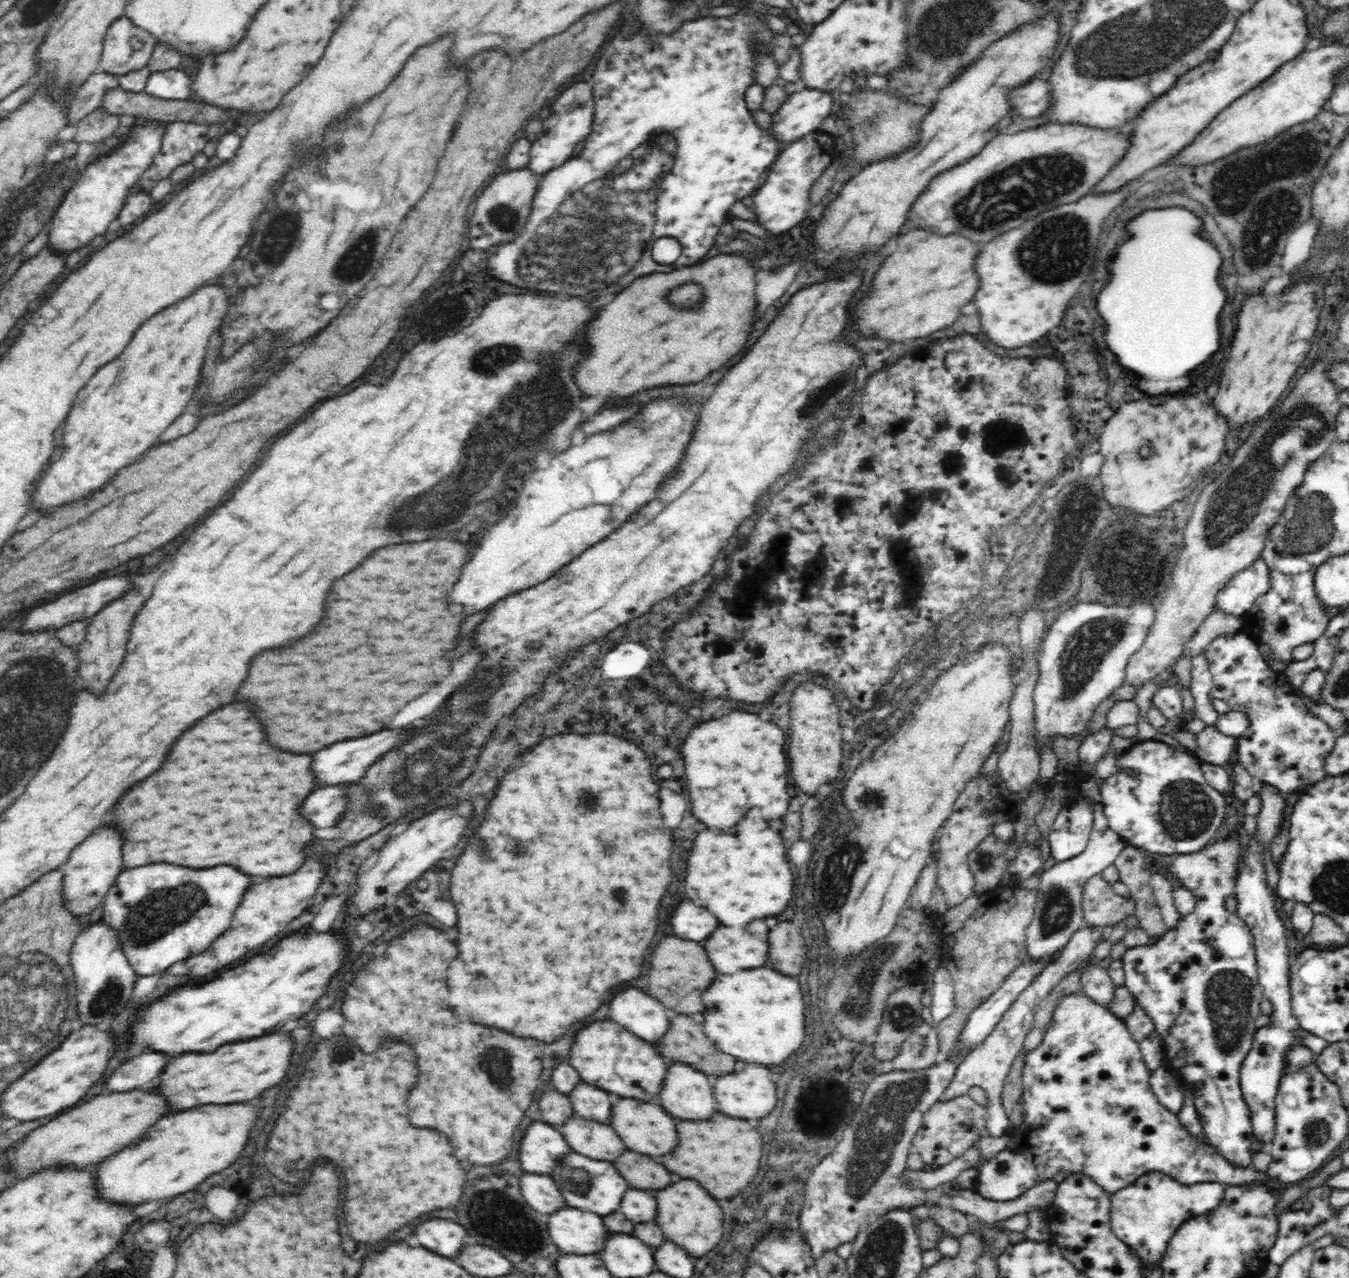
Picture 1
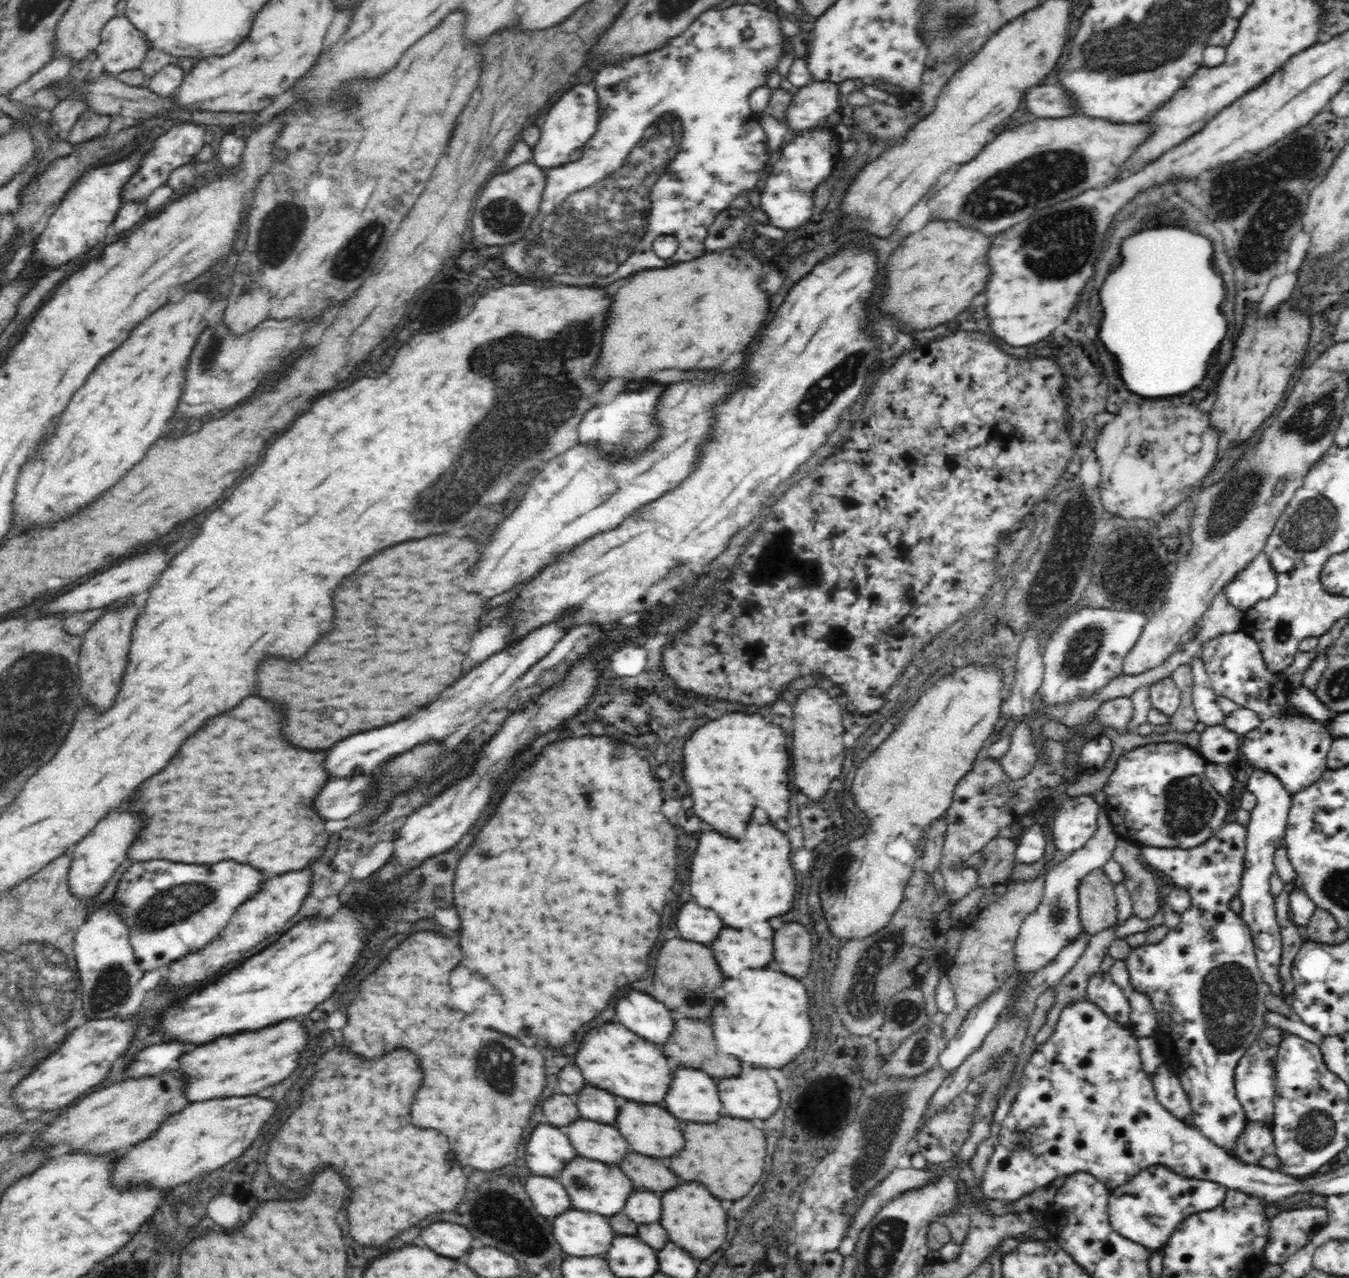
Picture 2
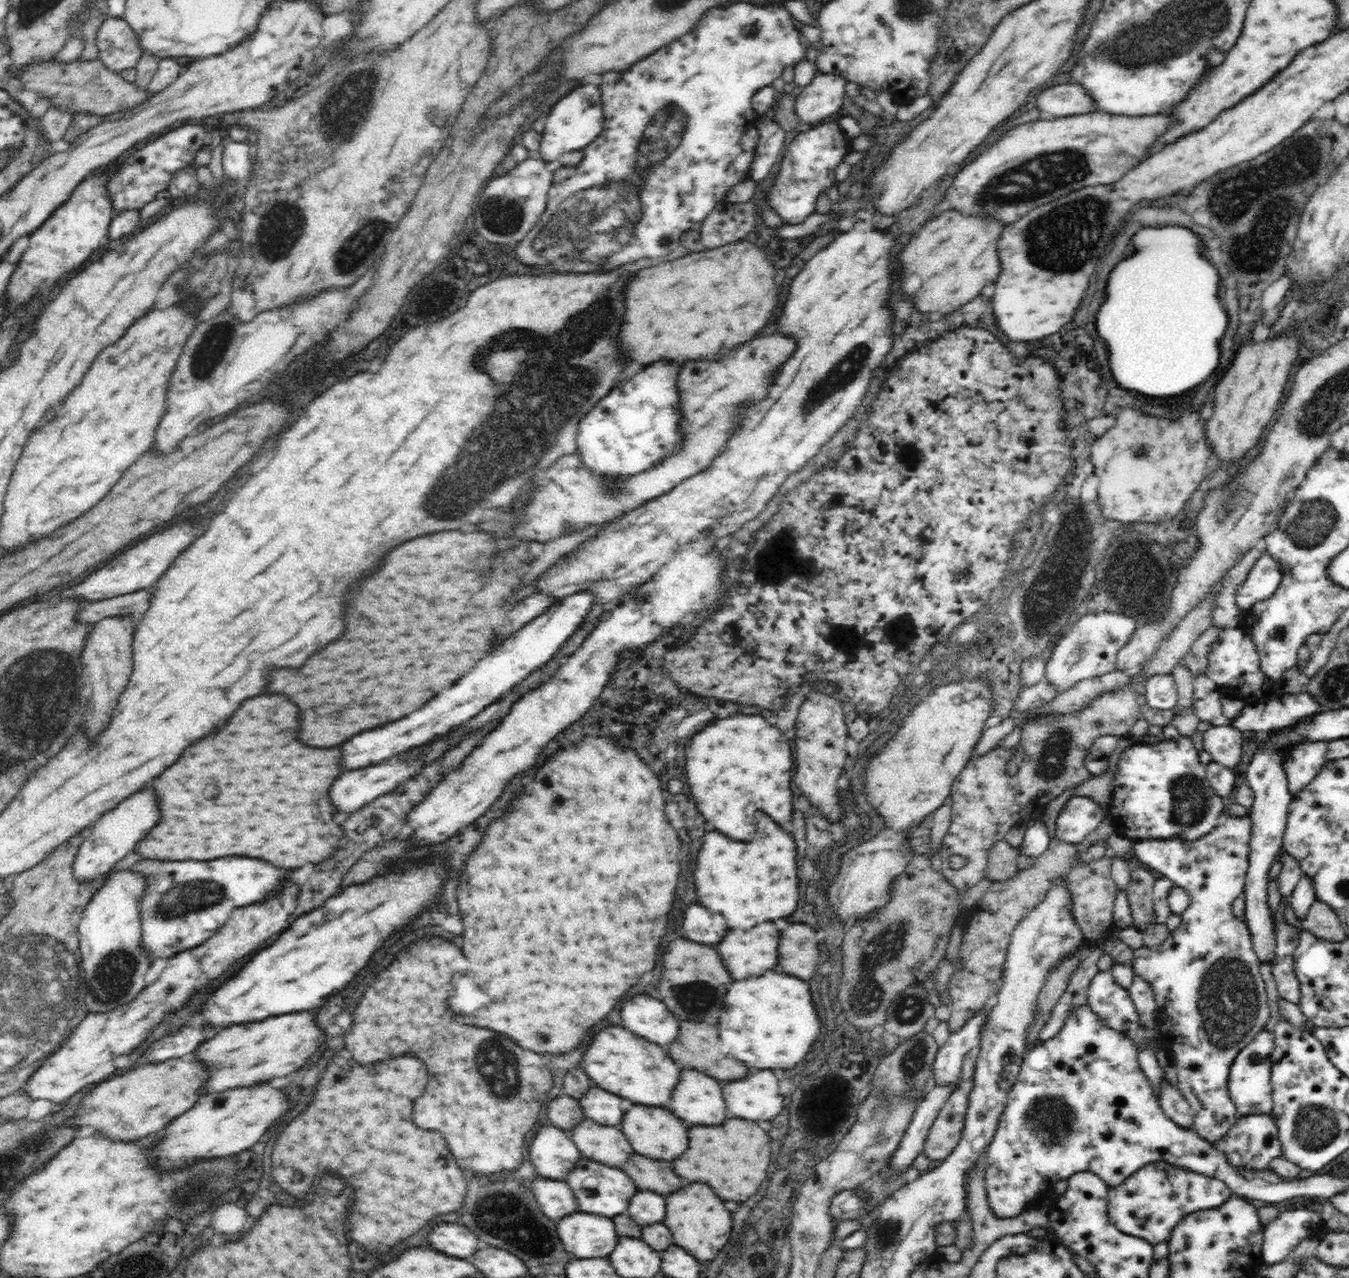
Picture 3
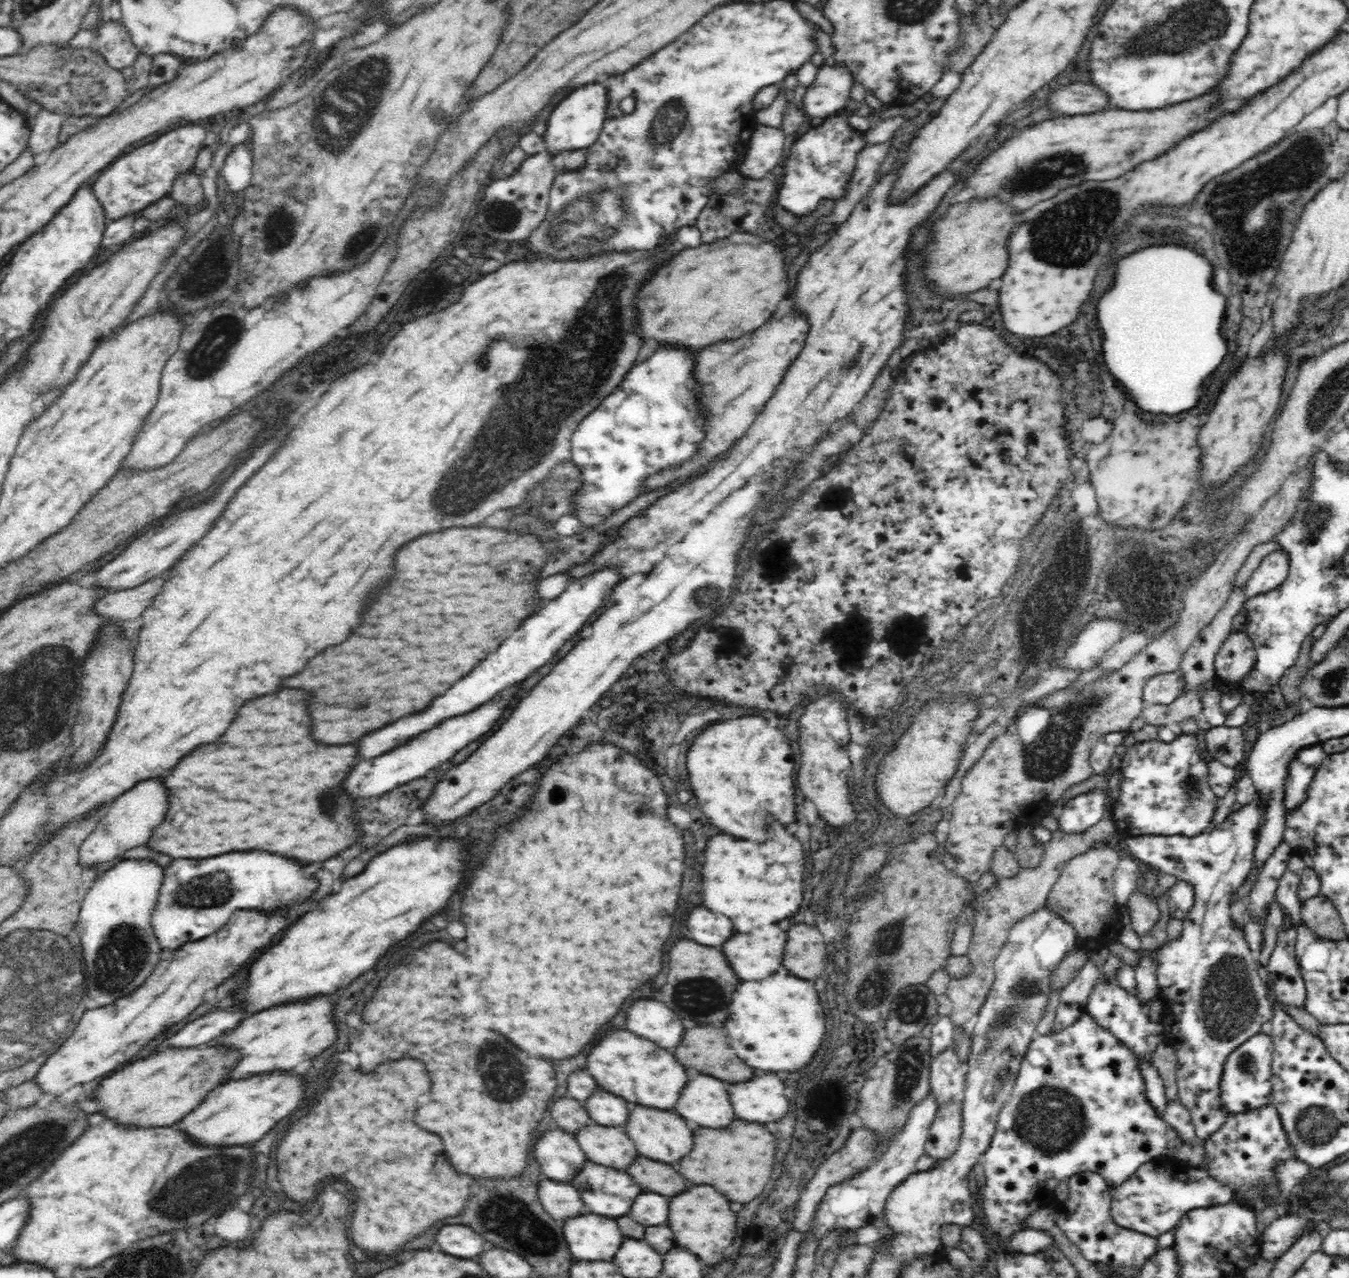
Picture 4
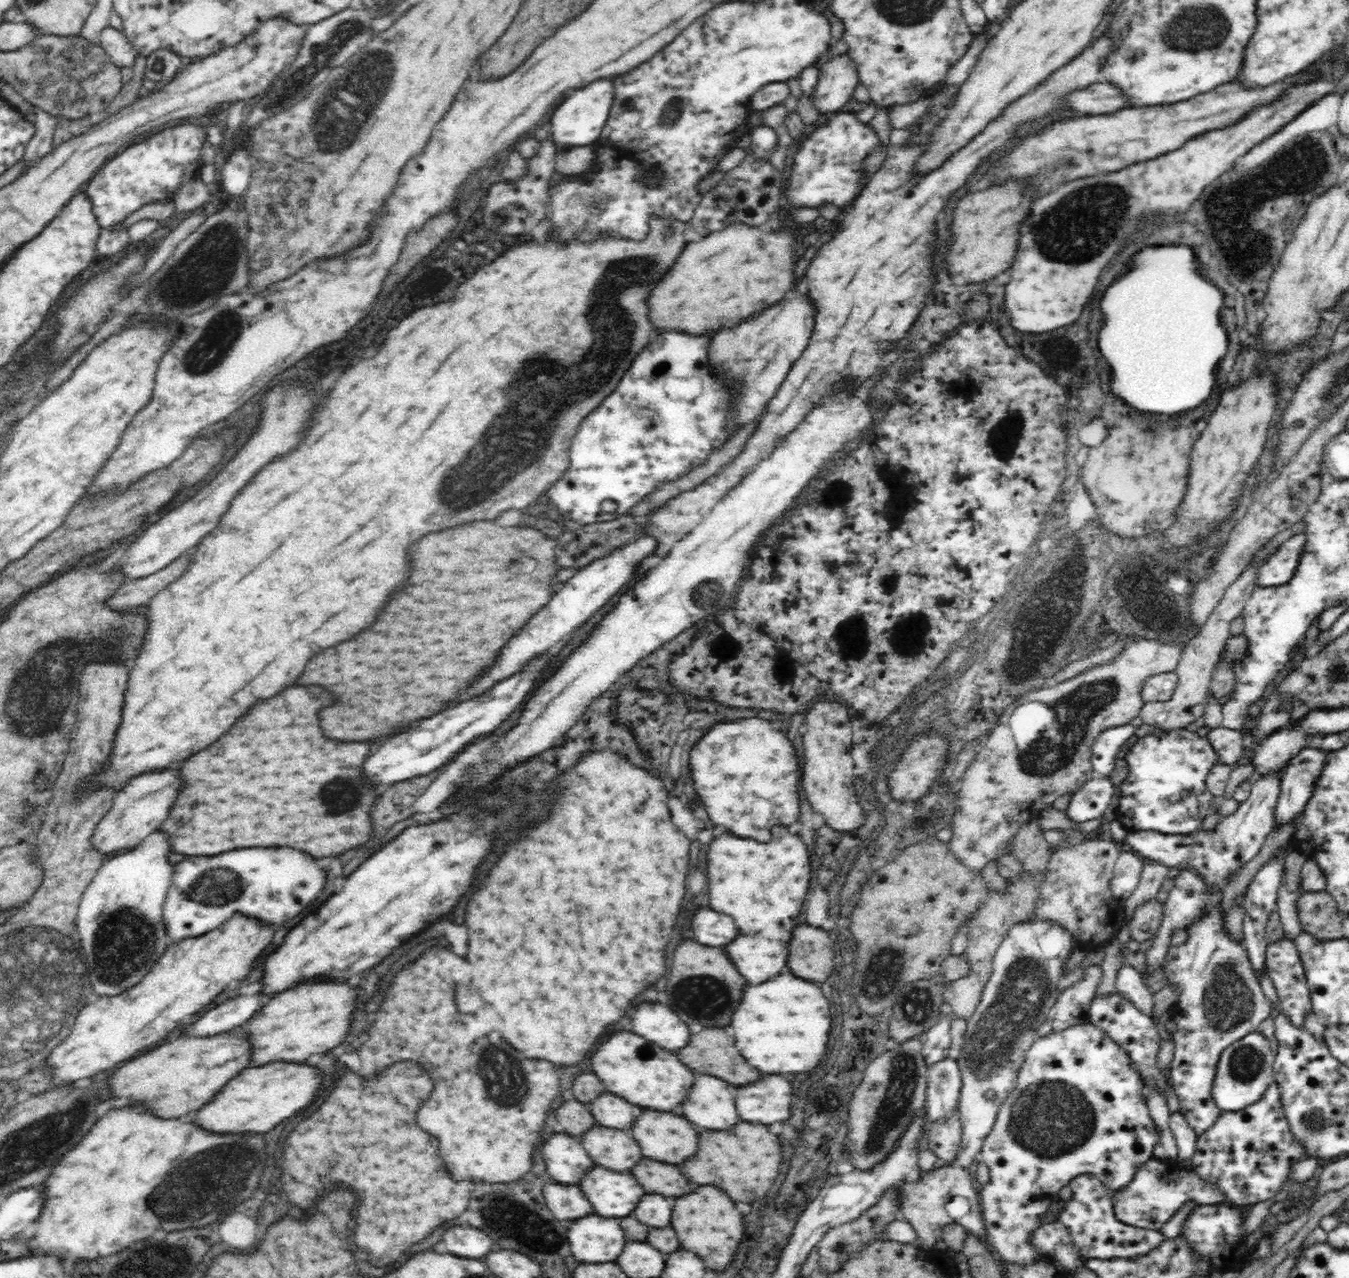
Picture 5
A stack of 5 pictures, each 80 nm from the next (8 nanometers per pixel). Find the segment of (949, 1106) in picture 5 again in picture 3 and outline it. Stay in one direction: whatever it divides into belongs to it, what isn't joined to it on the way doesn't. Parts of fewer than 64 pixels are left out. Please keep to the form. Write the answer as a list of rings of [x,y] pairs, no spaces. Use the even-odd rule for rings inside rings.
[[[985,1006],[979,1009],[969,1022],[953,1031],[950,1038],[941,1045],[933,1064],[933,1077],[935,1084],[958,1084],[964,1056],[971,1050],[977,1049],[979,1035],[982,1034],[983,1026],[987,1023],[987,1010]]]

